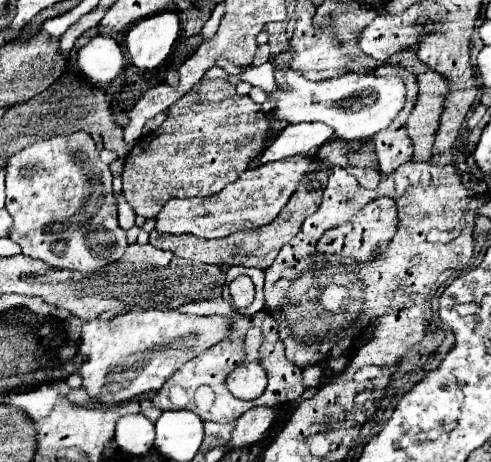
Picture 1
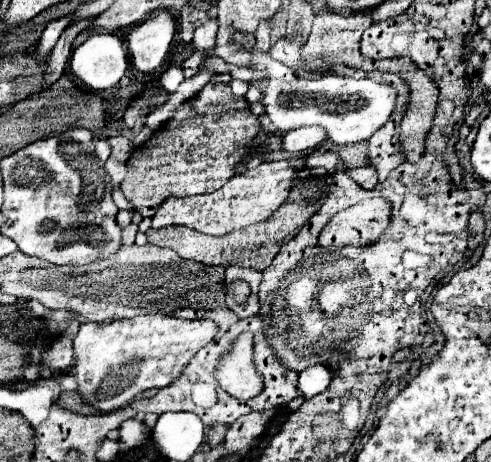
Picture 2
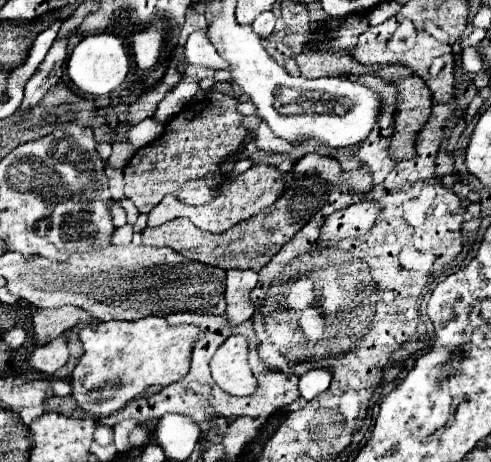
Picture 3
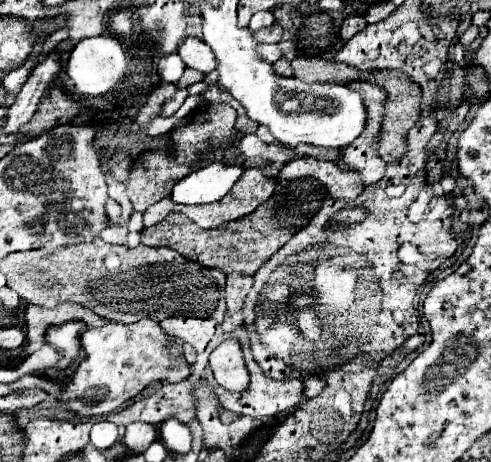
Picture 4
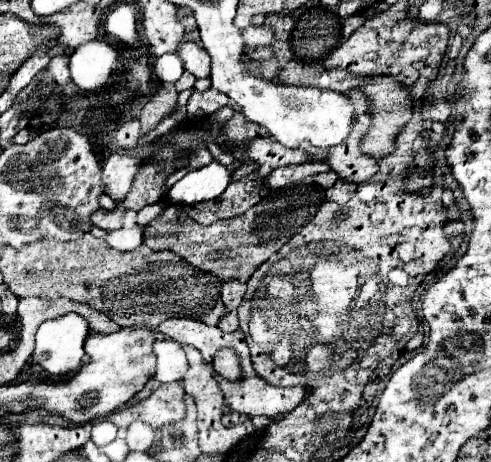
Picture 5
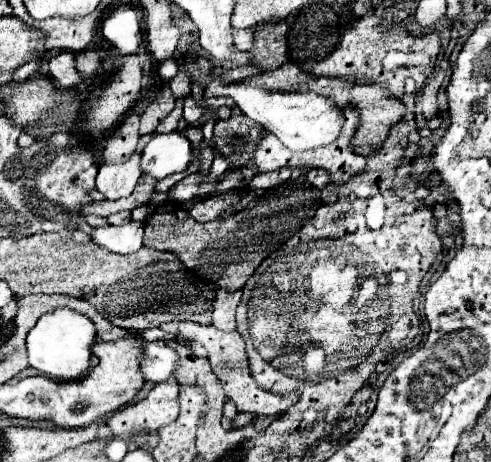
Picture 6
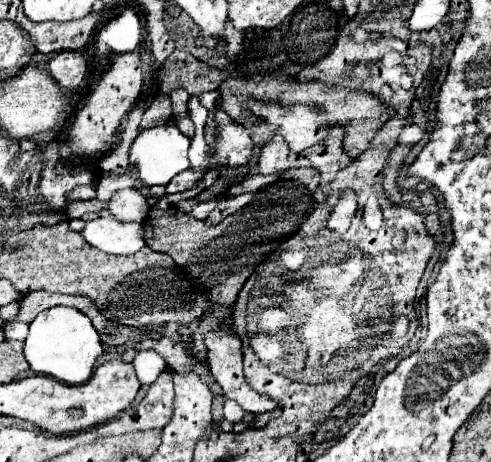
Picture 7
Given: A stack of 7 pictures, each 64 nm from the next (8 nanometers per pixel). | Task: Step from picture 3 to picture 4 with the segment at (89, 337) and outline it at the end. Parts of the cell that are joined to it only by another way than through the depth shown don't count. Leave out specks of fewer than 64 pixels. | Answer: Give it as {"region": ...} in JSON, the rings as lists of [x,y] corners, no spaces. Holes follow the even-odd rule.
{"region":[[[140,320],[134,324],[120,324],[120,322],[112,322],[108,326],[102,328],[90,328],[82,334],[82,348],[86,352],[86,358],[80,362],[76,374],[72,376],[72,380],[62,388],[60,394],[56,394],[54,398],[64,402],[66,408],[80,416],[80,418],[94,418],[94,416],[104,416],[110,414],[114,410],[118,410],[124,402],[128,402],[130,398],[134,398],[136,394],[140,394],[148,384],[152,382],[164,382],[166,378],[166,368],[174,364],[176,356],[168,354],[164,348],[170,344],[166,340],[166,334],[162,332],[162,328],[158,326],[158,322],[154,320]]]}

